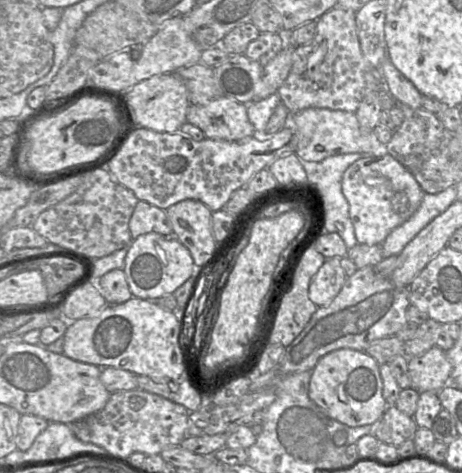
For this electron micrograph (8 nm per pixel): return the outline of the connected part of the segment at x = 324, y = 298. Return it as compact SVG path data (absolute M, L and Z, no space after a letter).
M327 258L309 285L309 298L318 307L328 305L340 292L346 279L340 258Z

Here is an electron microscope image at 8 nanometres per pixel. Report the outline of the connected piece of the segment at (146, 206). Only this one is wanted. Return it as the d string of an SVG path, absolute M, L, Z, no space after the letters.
M139 200L129 222L132 239L155 232L165 237L174 237L172 224L163 210L146 201Z

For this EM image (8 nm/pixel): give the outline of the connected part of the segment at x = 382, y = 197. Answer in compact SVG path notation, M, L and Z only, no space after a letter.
M390 154L365 156L352 163L342 177L342 192L349 204L349 216L359 244L381 245L387 235L405 222L419 207L424 191L414 176Z

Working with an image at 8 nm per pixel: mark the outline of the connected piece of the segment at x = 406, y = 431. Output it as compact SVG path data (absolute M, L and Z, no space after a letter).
M394 405L385 410L375 436L380 442L398 447L404 441L413 439L417 428L413 417L407 416Z

